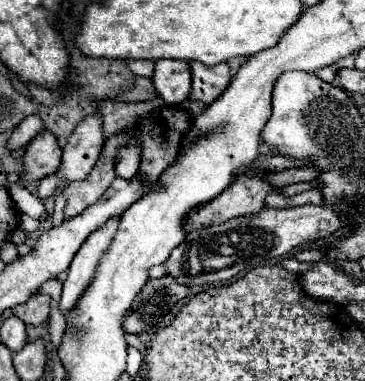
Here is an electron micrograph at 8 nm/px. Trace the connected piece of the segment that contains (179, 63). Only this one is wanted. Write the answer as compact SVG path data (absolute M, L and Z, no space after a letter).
M158 60L152 76L158 96L166 104L180 104L190 96L192 74L186 60Z

